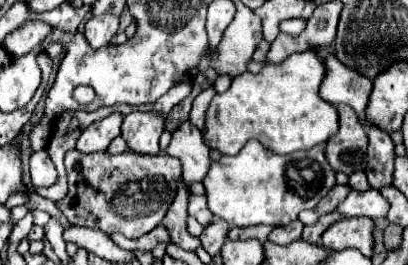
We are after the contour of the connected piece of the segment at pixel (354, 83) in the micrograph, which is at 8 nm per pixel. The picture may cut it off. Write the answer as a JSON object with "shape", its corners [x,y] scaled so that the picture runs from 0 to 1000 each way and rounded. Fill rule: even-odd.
{"shape":[[[821,215],[797,223],[801,283],[787,313],[787,366],[816,396],[855,396],[870,411],[880,442],[895,434],[904,358],[914,343],[914,313],[904,298],[890,298],[875,268],[860,268],[855,253],[841,253]]]}

